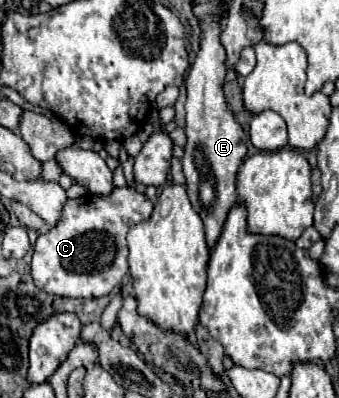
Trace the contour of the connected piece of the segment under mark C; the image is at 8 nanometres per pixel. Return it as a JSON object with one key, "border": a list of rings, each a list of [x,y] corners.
{"border":[[[130,187],[114,189],[108,197],[86,193],[78,199],[68,199],[60,223],[42,233],[34,245],[30,267],[36,287],[50,295],[82,299],[112,293],[128,271],[128,249],[124,249],[126,233],[136,223],[146,221],[152,209],[154,203]]]}

